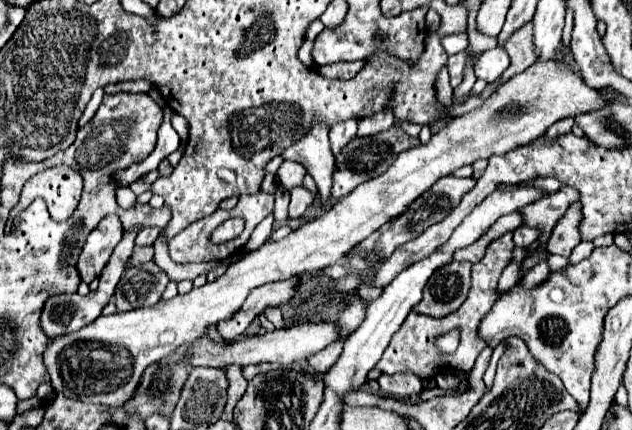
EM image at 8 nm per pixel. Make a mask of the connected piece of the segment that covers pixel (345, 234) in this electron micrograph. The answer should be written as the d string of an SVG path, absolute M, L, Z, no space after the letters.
M534 63L524 73L502 83L500 89L494 91L478 109L454 117L444 129L436 131L426 145L400 153L386 173L358 185L318 219L294 229L282 241L266 241L260 249L250 251L246 257L232 263L216 281L206 283L204 287L194 287L190 293L176 295L168 301L160 299L158 305L152 307L114 313L108 317L100 315L80 331L50 337L44 351L44 365L56 393L82 403L124 405L130 393L134 393L142 371L150 363L168 357L180 345L196 341L204 335L208 325L216 325L218 321L232 317L248 297L250 289L334 265L358 241L366 239L392 217L398 217L440 177L450 175L454 169L470 165L476 159L488 159L528 145L542 137L552 123L602 109L606 103L608 97L600 89L588 87L586 81L568 67L568 63Z

